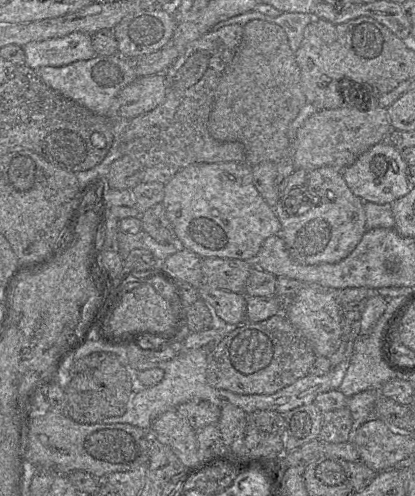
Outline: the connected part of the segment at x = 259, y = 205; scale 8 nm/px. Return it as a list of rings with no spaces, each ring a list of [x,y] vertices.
[[[245,162],[192,163],[179,168],[164,184],[162,204],[171,222],[177,243],[201,258],[220,257],[253,261],[265,239],[280,235],[281,223],[254,185],[252,168]]]

